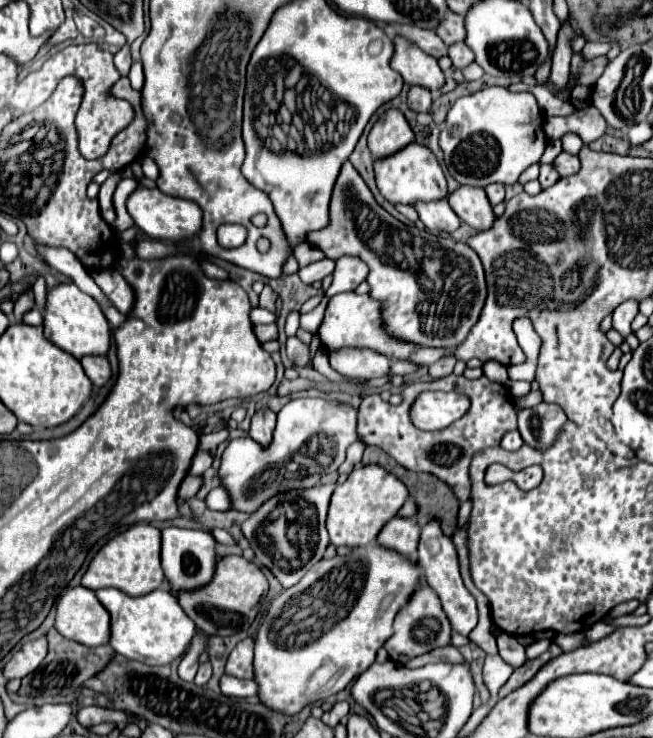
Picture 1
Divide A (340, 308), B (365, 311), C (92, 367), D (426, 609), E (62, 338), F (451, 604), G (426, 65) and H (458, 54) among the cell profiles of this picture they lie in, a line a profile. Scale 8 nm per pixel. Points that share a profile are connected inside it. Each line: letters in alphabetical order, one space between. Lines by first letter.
A B
C
D
E
F
G
H

